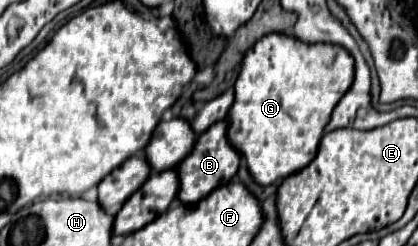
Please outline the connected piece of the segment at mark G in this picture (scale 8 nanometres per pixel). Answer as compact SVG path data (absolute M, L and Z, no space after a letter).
M269 33L249 49L235 83L235 103L229 113L229 141L239 149L259 185L271 185L281 177L289 177L315 159L331 113L353 85L353 79L355 59L341 45L305 43L287 33Z

